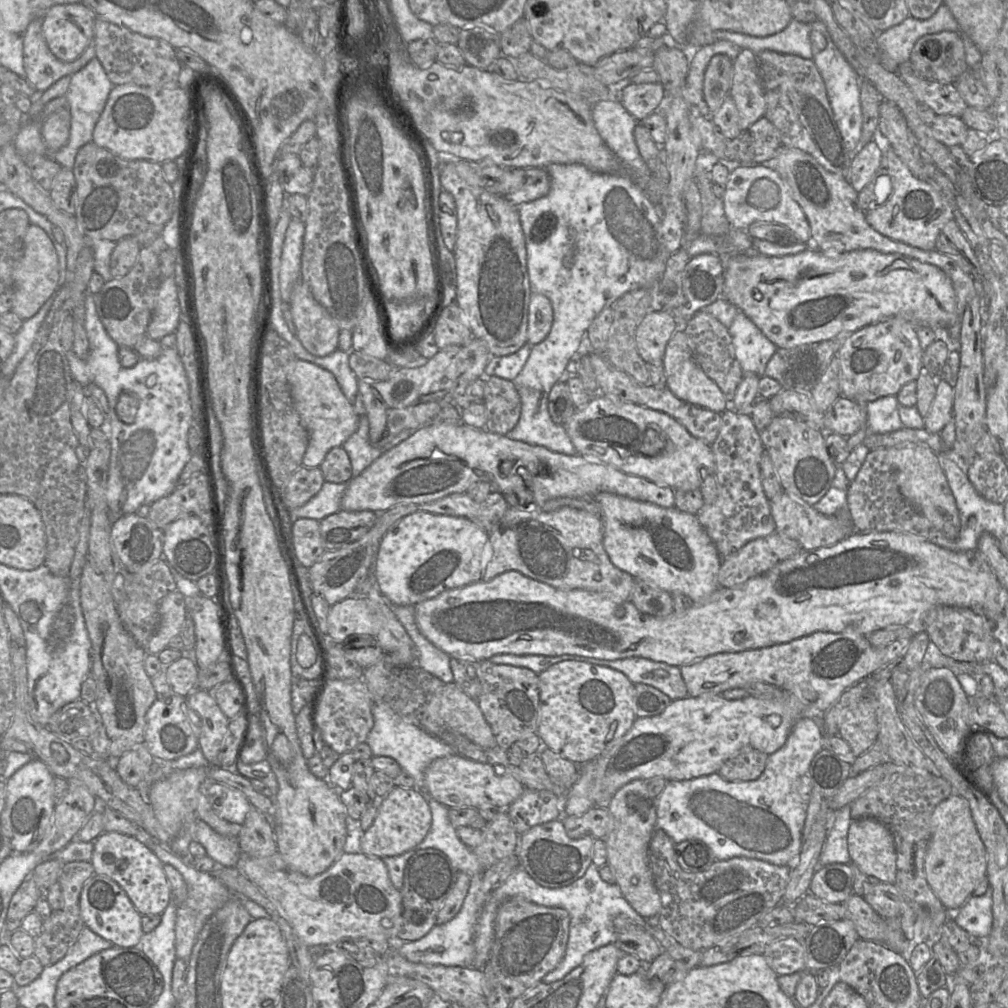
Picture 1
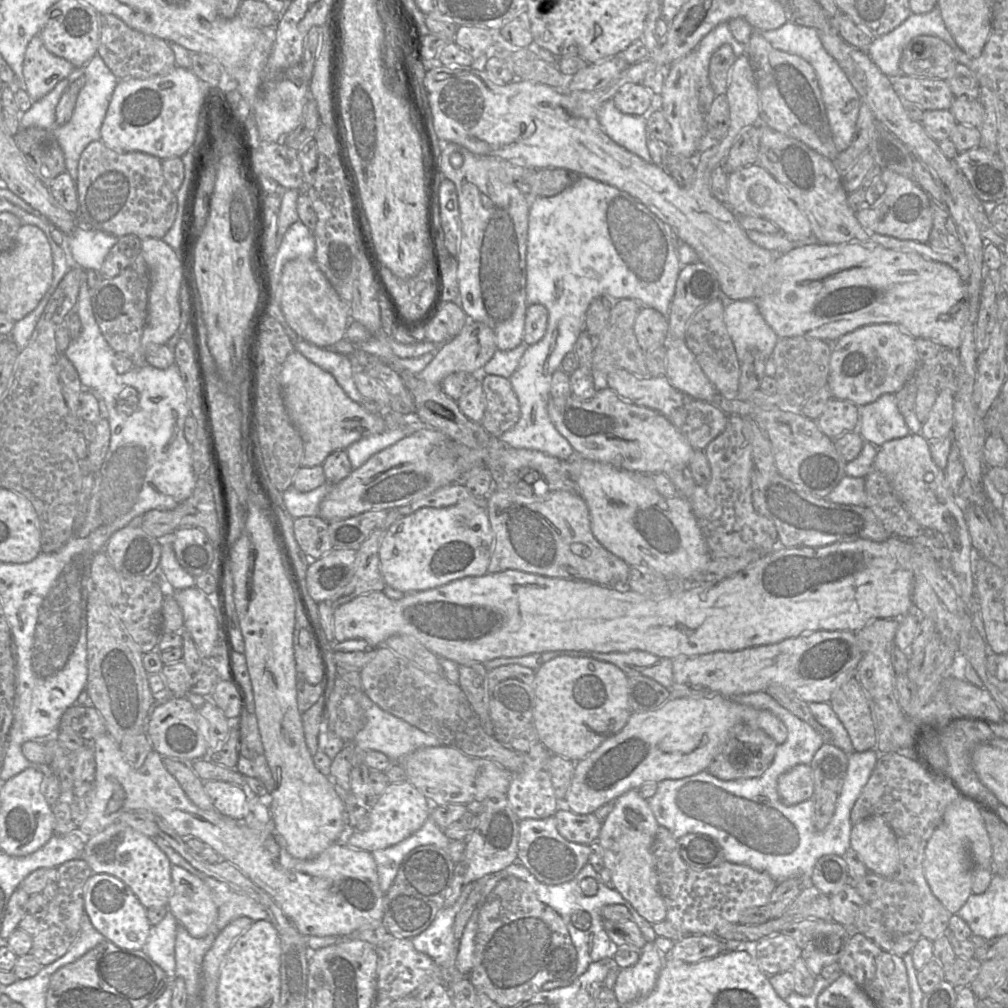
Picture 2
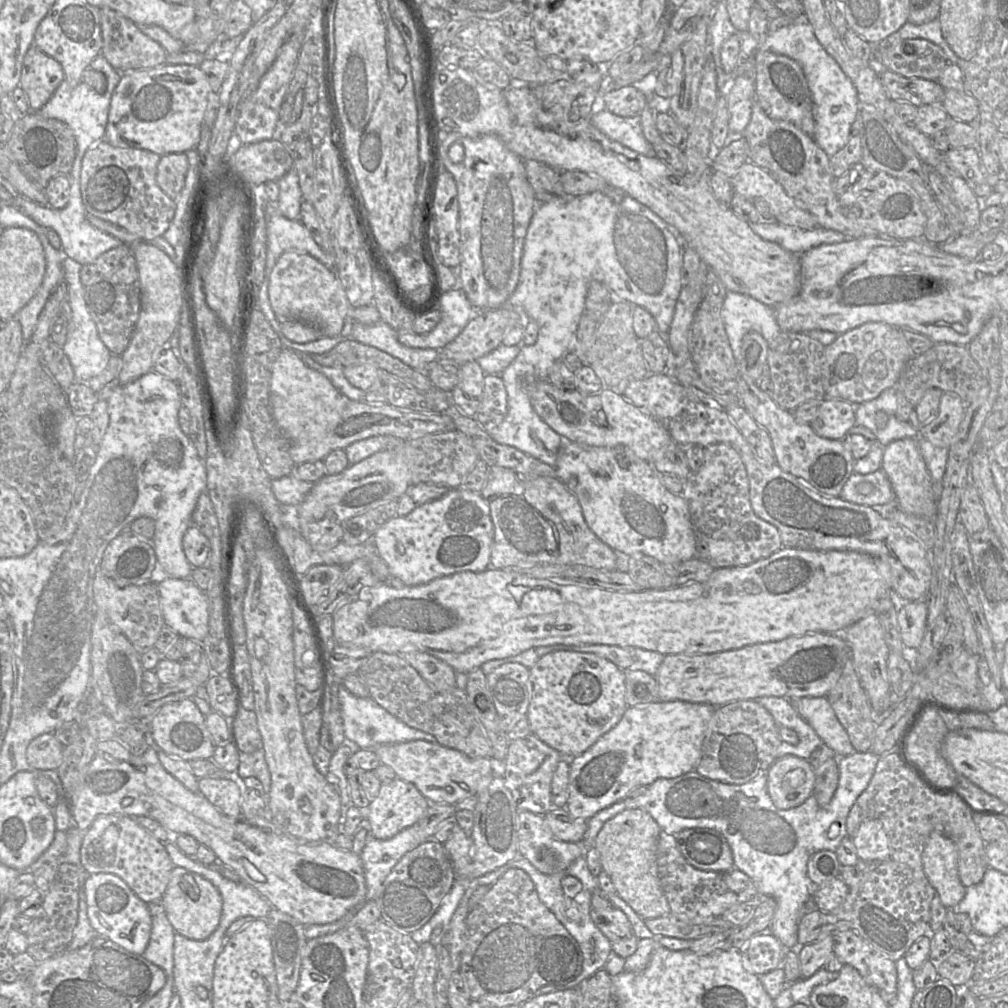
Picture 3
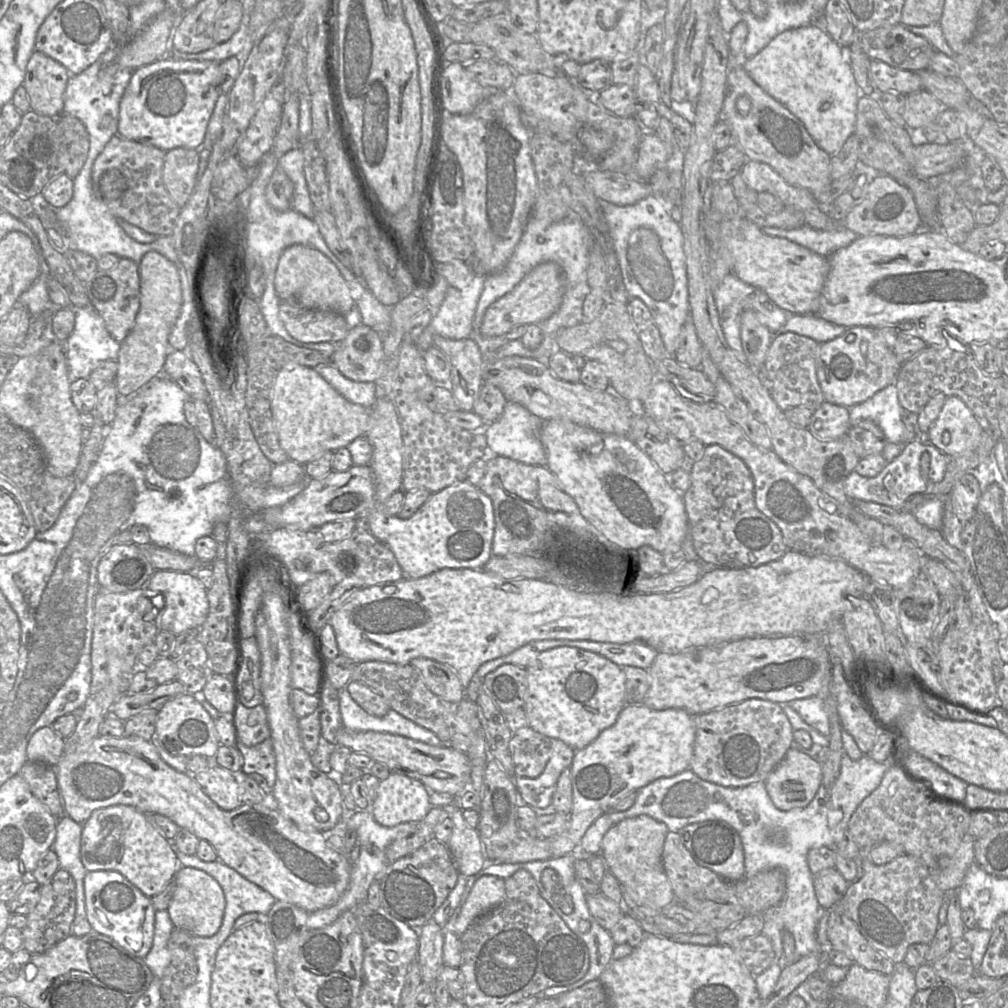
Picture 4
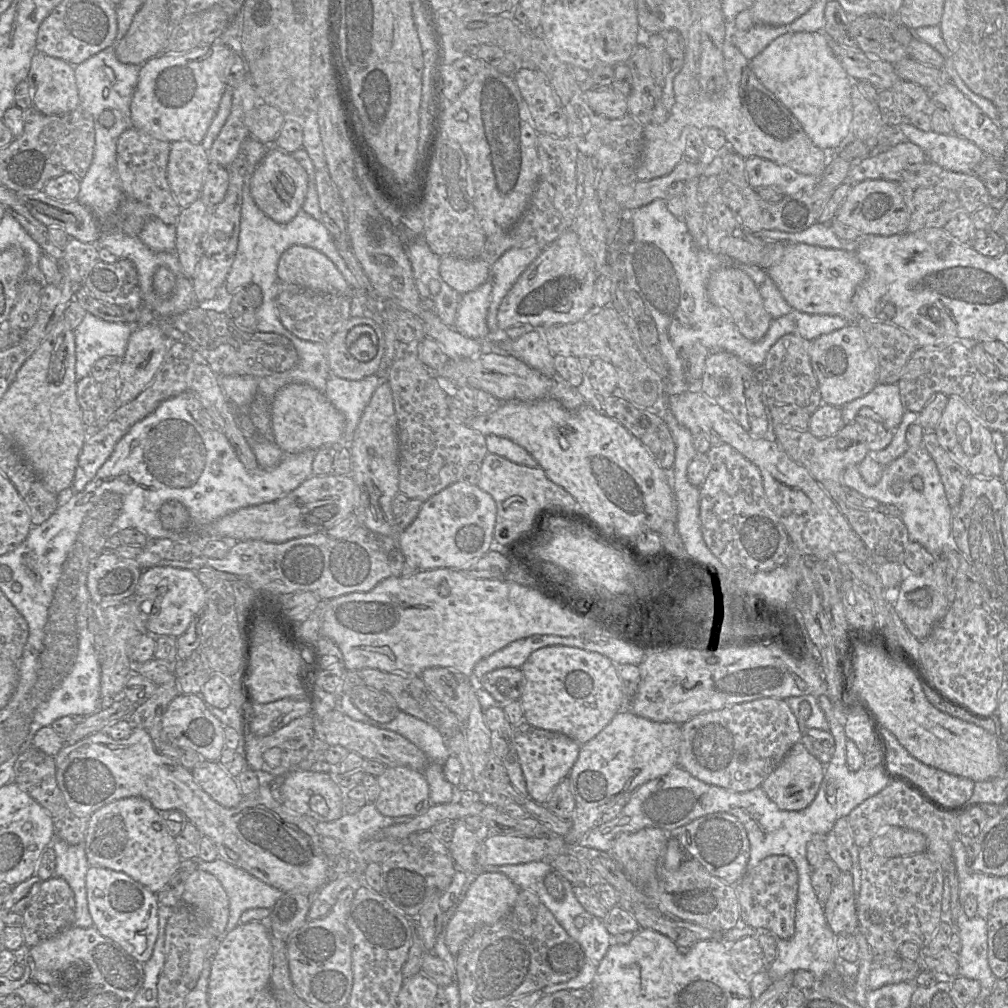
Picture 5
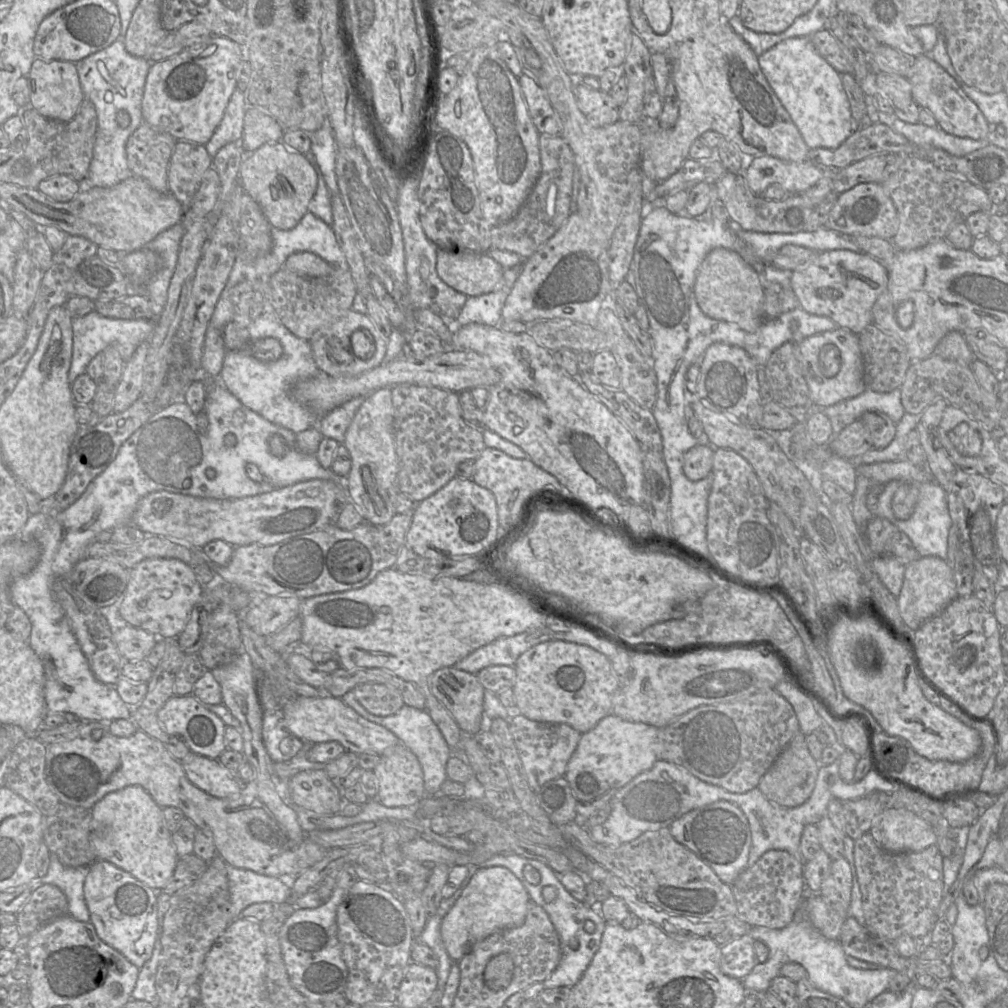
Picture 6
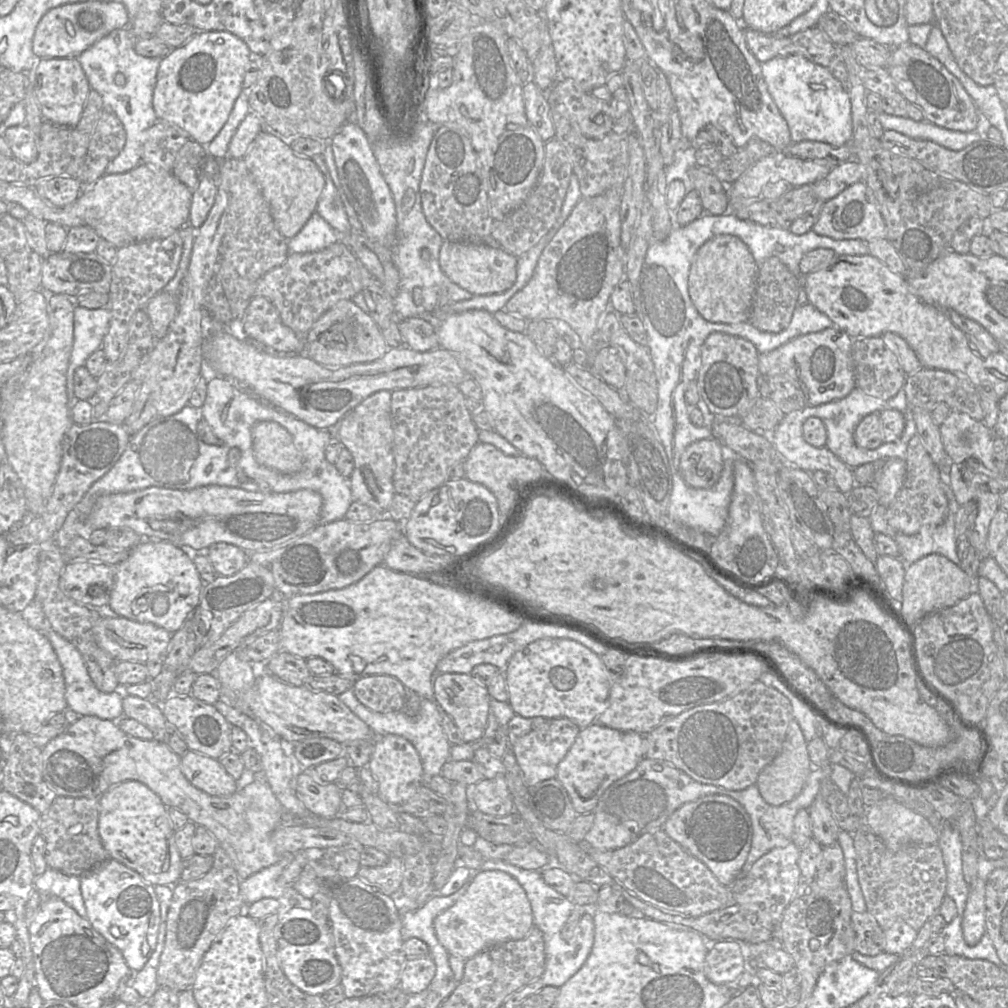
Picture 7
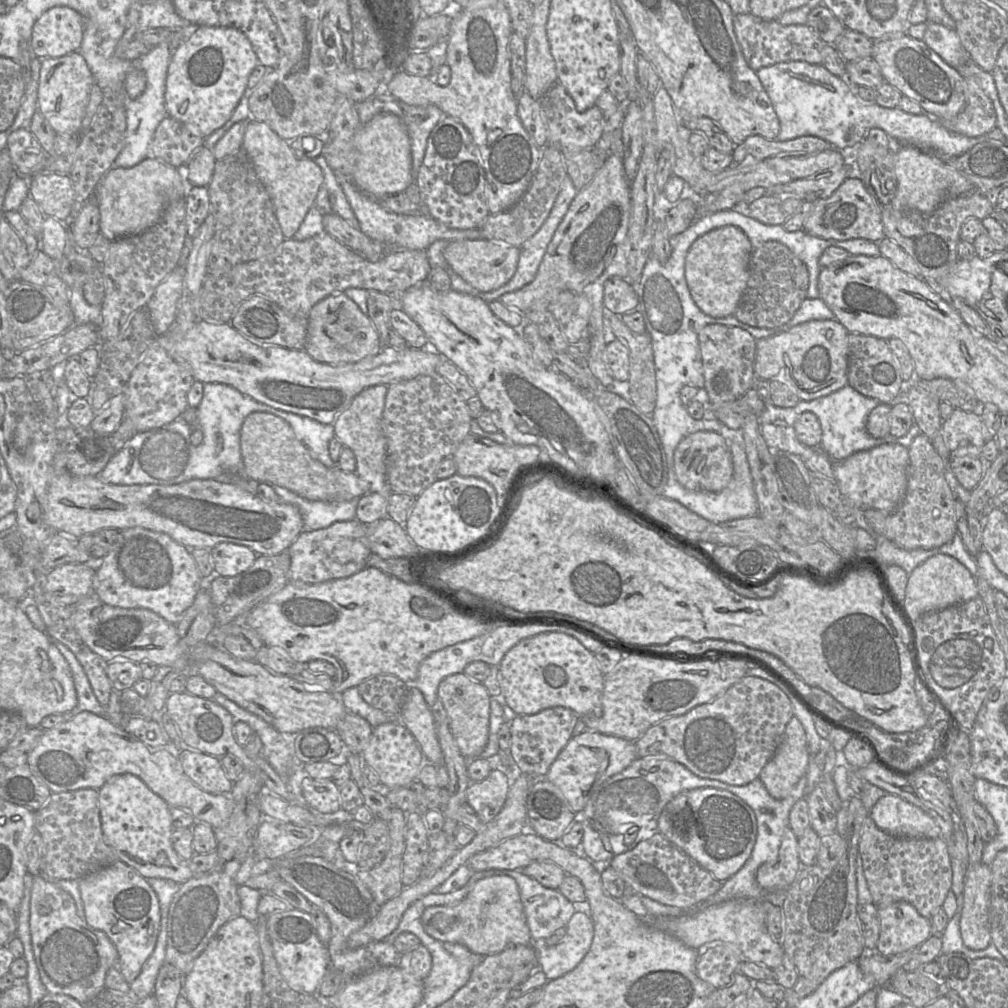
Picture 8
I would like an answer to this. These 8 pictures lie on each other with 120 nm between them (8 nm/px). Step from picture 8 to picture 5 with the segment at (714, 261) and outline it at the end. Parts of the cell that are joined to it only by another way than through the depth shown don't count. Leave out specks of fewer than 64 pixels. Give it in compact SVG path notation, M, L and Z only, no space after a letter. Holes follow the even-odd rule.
M719 268L709 276L706 291L709 301L730 315L746 339L756 342L765 336L772 318L764 307L757 286L746 273L738 268Z

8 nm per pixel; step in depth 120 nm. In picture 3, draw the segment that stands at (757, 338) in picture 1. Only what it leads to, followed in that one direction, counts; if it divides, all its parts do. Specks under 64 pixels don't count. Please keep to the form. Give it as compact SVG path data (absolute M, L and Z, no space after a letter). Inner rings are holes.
M727 291L724 297L721 319L737 363L740 360L742 339L747 332L758 332L771 343L781 331L772 307L732 291Z

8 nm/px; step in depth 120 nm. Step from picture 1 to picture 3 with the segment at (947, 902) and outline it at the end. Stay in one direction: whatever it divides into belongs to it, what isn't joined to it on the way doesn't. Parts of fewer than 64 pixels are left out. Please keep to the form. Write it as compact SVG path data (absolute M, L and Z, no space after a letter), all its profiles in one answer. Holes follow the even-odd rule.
M932 831L922 853L922 863L943 905L947 909L955 908L964 898L966 888L959 878L958 851L954 842L939 831Z

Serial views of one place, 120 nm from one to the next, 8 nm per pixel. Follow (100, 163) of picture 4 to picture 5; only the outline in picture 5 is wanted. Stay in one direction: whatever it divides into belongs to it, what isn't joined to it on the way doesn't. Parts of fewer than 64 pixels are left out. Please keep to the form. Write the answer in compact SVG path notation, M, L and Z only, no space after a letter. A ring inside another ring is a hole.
M134 127L123 132L117 142L116 170L126 197L147 205L154 218L176 225L181 208L176 202L166 177L171 143L160 141Z

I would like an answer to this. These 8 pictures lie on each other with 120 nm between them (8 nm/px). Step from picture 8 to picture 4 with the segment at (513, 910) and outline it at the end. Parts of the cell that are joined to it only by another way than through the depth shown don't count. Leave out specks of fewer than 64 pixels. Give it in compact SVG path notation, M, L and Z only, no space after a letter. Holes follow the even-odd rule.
M483 875L474 883L456 921L456 933L461 938L467 928L484 912L498 906L505 898L505 880Z

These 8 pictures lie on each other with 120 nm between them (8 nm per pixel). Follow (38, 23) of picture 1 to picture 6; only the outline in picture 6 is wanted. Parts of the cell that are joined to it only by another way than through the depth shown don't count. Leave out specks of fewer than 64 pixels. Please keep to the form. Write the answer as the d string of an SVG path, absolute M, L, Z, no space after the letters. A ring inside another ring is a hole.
M36 57L26 77L30 81L30 107L52 120L68 122L75 117L85 99L75 63Z

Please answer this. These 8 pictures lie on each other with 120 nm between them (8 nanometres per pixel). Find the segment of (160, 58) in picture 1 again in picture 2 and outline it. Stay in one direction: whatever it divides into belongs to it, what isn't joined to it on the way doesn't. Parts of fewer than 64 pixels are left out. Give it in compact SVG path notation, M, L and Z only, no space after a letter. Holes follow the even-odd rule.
M99 14L100 42L97 50L118 80L147 79L162 75L176 66L174 53L165 40L130 28L112 14Z

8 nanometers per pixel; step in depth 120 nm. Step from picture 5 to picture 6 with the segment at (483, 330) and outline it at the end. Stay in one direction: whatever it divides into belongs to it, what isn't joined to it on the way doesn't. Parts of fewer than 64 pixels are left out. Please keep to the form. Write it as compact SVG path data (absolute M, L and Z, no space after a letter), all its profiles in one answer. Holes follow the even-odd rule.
M521 265L504 269L502 281L494 291L467 297L456 318L458 325L478 323L498 327L502 320L501 312L505 300L511 292L520 270Z

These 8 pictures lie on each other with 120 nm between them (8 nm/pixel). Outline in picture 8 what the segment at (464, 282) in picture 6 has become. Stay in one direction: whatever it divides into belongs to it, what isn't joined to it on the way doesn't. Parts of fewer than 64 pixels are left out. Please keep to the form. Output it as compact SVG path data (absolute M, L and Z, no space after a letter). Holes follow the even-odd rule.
M451 240L443 251L449 267L479 292L490 292L506 284L516 272L520 248L503 240Z

